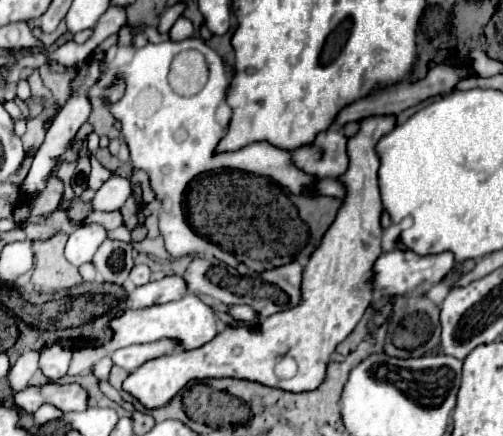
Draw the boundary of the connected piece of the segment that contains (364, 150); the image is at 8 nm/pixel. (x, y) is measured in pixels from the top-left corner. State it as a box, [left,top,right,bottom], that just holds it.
[124,115,396,409]

